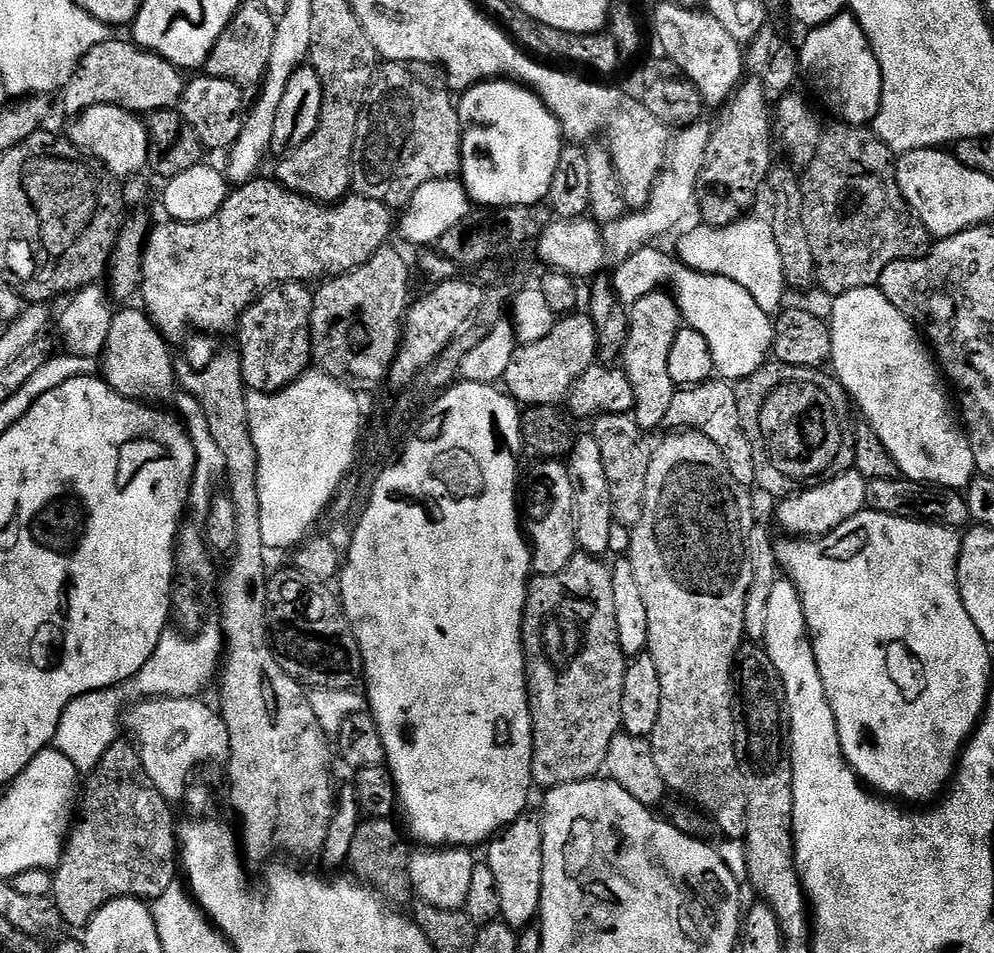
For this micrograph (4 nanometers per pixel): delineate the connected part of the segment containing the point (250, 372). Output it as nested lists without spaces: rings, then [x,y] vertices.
[[[300,282],[270,288],[263,296],[257,297],[255,303],[244,312],[244,318],[238,325],[238,333],[240,332],[238,359],[244,371],[245,385],[253,393],[256,391],[256,394],[275,394],[284,388],[289,388],[295,380],[299,380],[305,372],[309,371],[313,363],[312,305],[314,296],[311,291],[308,293],[304,288],[307,287]]]

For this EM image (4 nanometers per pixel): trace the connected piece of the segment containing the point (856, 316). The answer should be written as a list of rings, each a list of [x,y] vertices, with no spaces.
[[[879,287],[850,290],[835,297],[833,304],[836,305],[830,315],[831,363],[836,364],[835,375],[848,391],[849,397],[858,405],[859,411],[861,408],[868,415],[867,423],[895,457],[903,475],[923,484],[937,484],[939,488],[967,489],[978,472],[976,451],[972,449],[967,431],[958,423],[957,413],[955,416],[948,405],[948,396],[944,393],[945,381],[937,357],[922,339],[917,325],[901,314]]]

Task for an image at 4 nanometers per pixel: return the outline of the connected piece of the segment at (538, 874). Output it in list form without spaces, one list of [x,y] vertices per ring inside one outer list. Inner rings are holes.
[[[525,814],[519,820],[515,820],[503,829],[487,845],[488,860],[487,867],[491,868],[496,878],[496,885],[500,890],[500,910],[503,919],[511,924],[513,928],[520,930],[525,926],[531,925],[532,919],[541,915],[540,903],[544,897],[544,889],[546,887],[546,828],[539,824],[536,820],[531,820],[531,815]]]

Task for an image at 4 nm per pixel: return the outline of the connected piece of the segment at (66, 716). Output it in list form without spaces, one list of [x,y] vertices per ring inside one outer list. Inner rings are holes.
[[[205,627],[199,634],[192,634],[189,640],[180,636],[165,634],[154,654],[138,670],[138,674],[131,680],[115,687],[104,688],[101,692],[82,694],[66,706],[56,731],[55,747],[59,748],[81,773],[91,773],[98,767],[100,760],[110,750],[112,744],[117,743],[116,719],[124,708],[127,700],[139,701],[141,698],[155,698],[158,696],[191,696],[201,695],[200,691],[212,680],[212,675],[217,672],[222,664],[222,657],[226,652],[226,639],[219,627]]]

